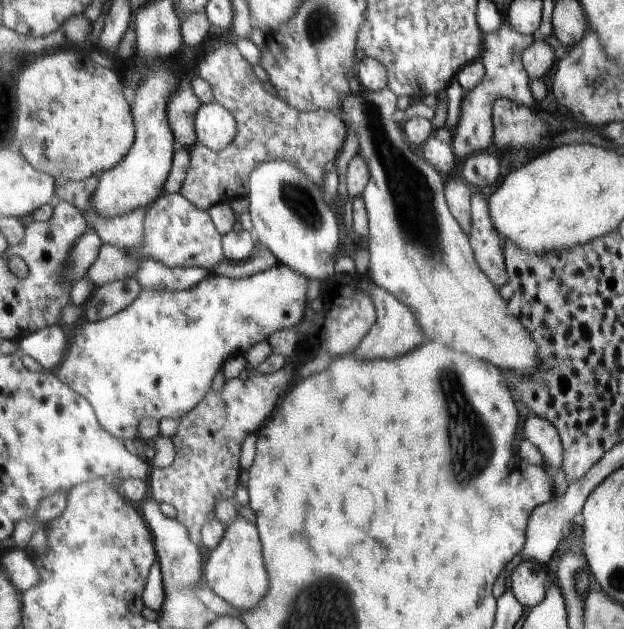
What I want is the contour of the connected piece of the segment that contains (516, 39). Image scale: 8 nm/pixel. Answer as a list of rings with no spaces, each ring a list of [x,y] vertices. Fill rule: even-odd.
[[[505,16],[498,31],[484,34],[484,49],[482,49],[480,59],[485,67],[485,72],[481,82],[473,90],[464,93],[460,106],[460,116],[454,130],[453,140],[450,143],[455,155],[460,159],[490,147],[490,143],[494,140],[493,105],[498,99],[504,98],[529,108],[536,104],[530,77],[524,66],[525,49],[533,44],[533,40],[533,36],[515,30]]]

